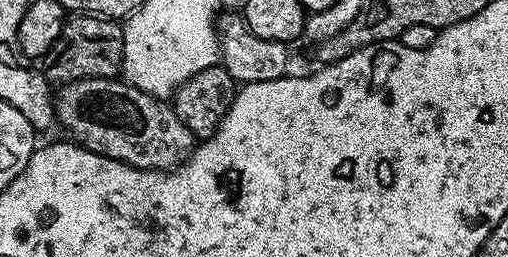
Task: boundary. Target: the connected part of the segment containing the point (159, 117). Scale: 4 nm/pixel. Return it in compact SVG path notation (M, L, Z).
M79 76L77 80L65 81L61 87L54 96L57 123L63 124L74 135L71 137L89 152L131 164L134 168L169 170L183 163L196 147L192 130L188 130L188 126L180 122L173 107L165 99L149 96L125 79L112 76Z

